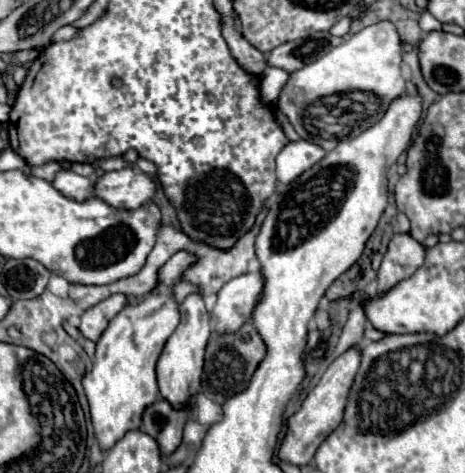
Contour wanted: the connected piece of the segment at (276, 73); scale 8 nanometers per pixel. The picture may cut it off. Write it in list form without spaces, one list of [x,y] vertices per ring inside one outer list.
[[[266,67],[260,73],[260,99],[264,103],[274,103],[278,99],[278,91],[286,83],[286,79],[288,79],[286,71],[274,69],[274,67]]]

